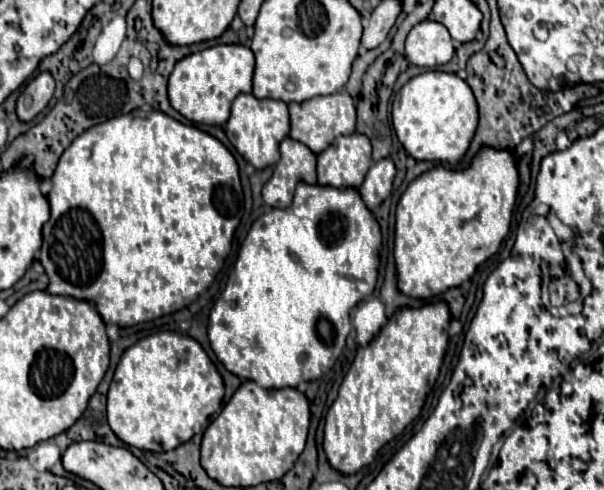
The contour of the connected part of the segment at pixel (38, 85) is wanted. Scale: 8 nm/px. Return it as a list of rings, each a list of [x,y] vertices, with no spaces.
[[[40,72],[36,78],[32,78],[26,86],[26,90],[18,96],[16,102],[16,114],[20,120],[32,120],[38,112],[46,108],[46,104],[52,100],[54,94],[54,76],[50,72]]]

